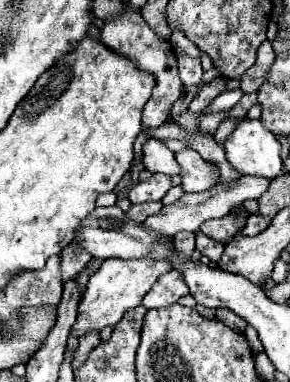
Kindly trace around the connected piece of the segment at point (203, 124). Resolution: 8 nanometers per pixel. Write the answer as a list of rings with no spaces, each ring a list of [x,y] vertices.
[[[216,113],[216,115],[204,115],[202,119],[200,119],[200,133],[214,133],[216,129],[218,129],[218,125],[220,125],[220,121],[222,121],[222,117],[224,117],[224,113]]]

